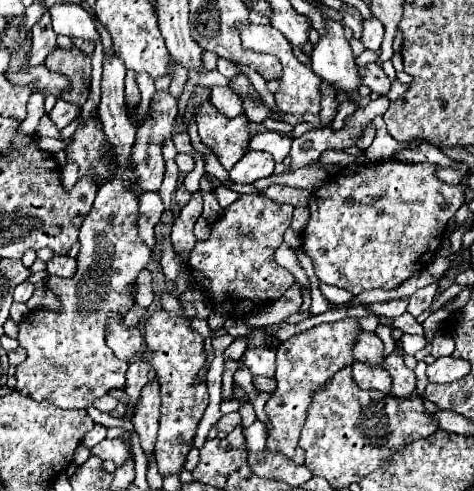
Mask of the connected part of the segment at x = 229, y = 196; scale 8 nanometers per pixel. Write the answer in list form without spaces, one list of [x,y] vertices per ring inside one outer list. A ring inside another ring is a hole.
[[[216,187],[214,191],[214,197],[216,197],[216,201],[222,205],[222,207],[228,207],[230,203],[234,203],[240,195],[238,193],[234,193],[234,191],[230,191],[230,189],[226,189],[226,187]]]

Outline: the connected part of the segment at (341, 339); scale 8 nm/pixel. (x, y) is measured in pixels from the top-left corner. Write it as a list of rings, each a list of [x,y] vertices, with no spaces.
[[[346,317],[336,323],[322,323],[308,331],[292,335],[288,341],[282,341],[278,347],[278,387],[265,405],[270,418],[272,430],[266,442],[269,451],[282,451],[292,463],[304,465],[304,449],[298,445],[300,431],[306,423],[308,407],[312,403],[312,395],[318,389],[324,389],[334,373],[338,373],[346,365],[354,365],[352,349],[356,345],[356,337],[362,333],[362,327],[356,317]]]

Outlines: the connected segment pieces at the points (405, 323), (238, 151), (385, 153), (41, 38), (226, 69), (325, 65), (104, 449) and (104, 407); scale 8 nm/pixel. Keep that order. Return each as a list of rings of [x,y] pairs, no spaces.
[[[406,311],[406,313],[402,313],[400,317],[396,317],[396,319],[388,319],[388,317],[380,317],[380,323],[390,323],[392,327],[398,327],[398,329],[402,329],[404,333],[412,333],[412,335],[426,335],[426,331],[424,331],[424,327]]]
[[[204,103],[196,115],[196,123],[202,143],[212,147],[224,169],[230,171],[230,167],[246,153],[250,141],[246,127],[248,119],[226,119],[216,107]]]
[[[376,117],[374,119],[374,127],[376,127],[376,137],[374,137],[372,145],[364,151],[366,157],[372,159],[372,161],[384,161],[392,153],[398,153],[400,149],[412,149],[412,147],[416,147],[416,143],[422,143],[422,139],[396,141],[392,135],[388,135],[388,129],[386,129],[382,117]]]
[[[46,9],[40,21],[32,27],[32,47],[28,53],[28,67],[30,65],[40,65],[56,47],[56,33],[52,31],[50,25],[50,11]]]
[[[218,59],[218,67],[216,67],[224,77],[234,77],[234,75],[240,75],[242,69],[234,63],[234,61],[228,61],[228,59]]]
[[[328,21],[328,35],[320,37],[312,51],[312,71],[328,85],[338,85],[344,91],[358,91],[360,77],[354,55],[340,23]]]
[[[104,439],[100,445],[96,445],[92,449],[92,455],[100,457],[102,461],[110,459],[120,467],[120,465],[124,465],[128,461],[130,447],[128,447],[128,443],[124,439]]]
[[[104,395],[102,399],[96,399],[96,401],[94,401],[94,407],[100,409],[100,411],[104,411],[104,413],[114,411],[116,405],[118,405],[118,399],[114,399],[112,395]]]

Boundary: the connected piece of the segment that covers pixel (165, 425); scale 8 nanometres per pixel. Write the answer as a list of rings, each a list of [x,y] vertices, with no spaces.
[[[164,309],[156,311],[146,319],[146,359],[150,361],[150,367],[156,369],[156,377],[160,381],[160,393],[162,393],[162,405],[160,405],[160,429],[156,439],[156,461],[162,475],[180,473],[184,467],[186,455],[192,447],[192,439],[196,435],[196,425],[208,405],[208,393],[206,385],[196,381],[196,373],[206,363],[204,353],[204,339],[194,333],[188,323]]]

